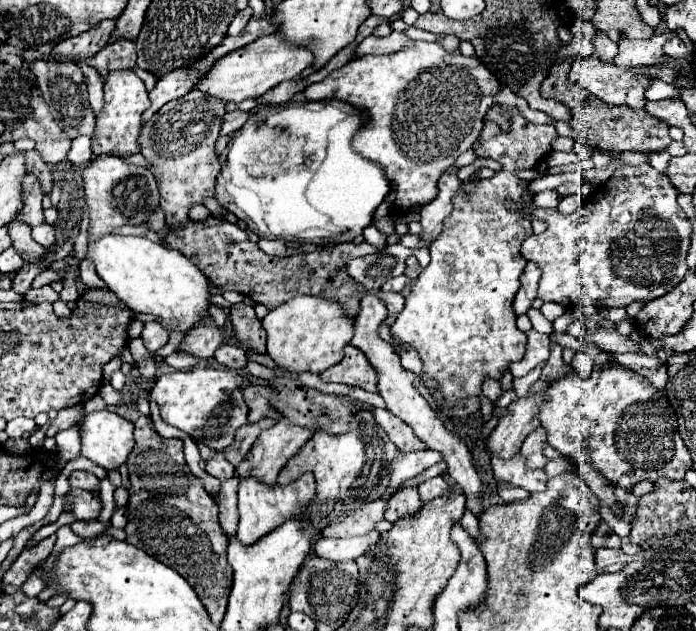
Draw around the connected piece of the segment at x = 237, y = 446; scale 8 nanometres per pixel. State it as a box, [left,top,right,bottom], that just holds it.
[225,419,277,465]

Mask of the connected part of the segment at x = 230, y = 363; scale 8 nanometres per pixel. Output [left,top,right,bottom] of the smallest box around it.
[215,345,247,369]

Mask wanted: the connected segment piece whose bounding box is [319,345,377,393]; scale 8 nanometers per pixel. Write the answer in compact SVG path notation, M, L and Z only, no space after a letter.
M351 345L345 347L343 361L323 371L319 377L323 383L345 383L377 393L377 375L373 373L373 367L367 363L365 355Z

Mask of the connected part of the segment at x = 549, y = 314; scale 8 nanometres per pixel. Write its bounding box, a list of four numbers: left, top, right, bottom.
[541,303,565,321]

